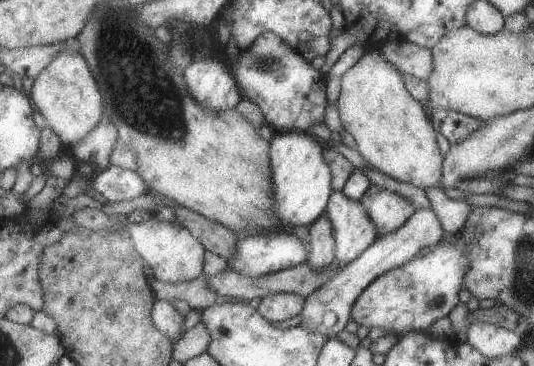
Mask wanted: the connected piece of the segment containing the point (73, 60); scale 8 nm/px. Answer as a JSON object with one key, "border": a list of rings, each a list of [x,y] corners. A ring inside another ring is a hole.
{"border":[[[66,48],[38,76],[30,98],[63,145],[74,146],[84,140],[106,116],[104,96],[86,58],[78,49]]]}

